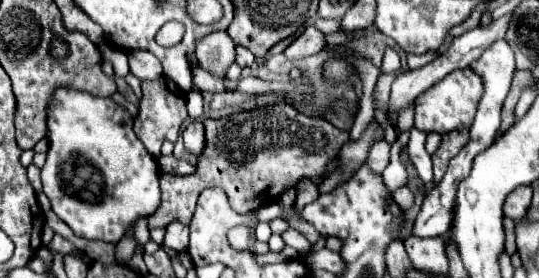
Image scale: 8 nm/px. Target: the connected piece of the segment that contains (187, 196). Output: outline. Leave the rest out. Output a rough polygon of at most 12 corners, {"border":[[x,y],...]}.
{"border":[[288,103],[206,119],[196,173],[160,175],[150,229],[206,187],[238,213],[322,175],[350,139]]}

